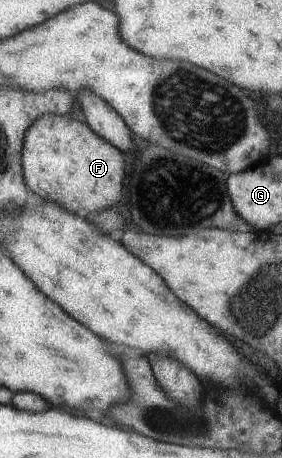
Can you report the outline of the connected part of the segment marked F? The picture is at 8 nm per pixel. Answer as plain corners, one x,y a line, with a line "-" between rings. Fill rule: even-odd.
42,115
32,123
23,140
22,170
23,179
36,196
54,200
78,214
120,204
124,184
128,184
128,156
96,136
84,120
67,115

